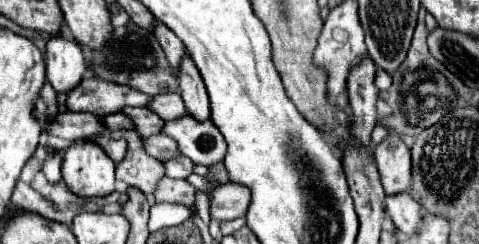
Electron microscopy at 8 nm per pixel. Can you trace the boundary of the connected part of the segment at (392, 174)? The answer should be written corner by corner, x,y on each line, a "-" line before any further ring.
389,129
389,137
375,147
375,163
387,195
411,189
411,155
405,143

